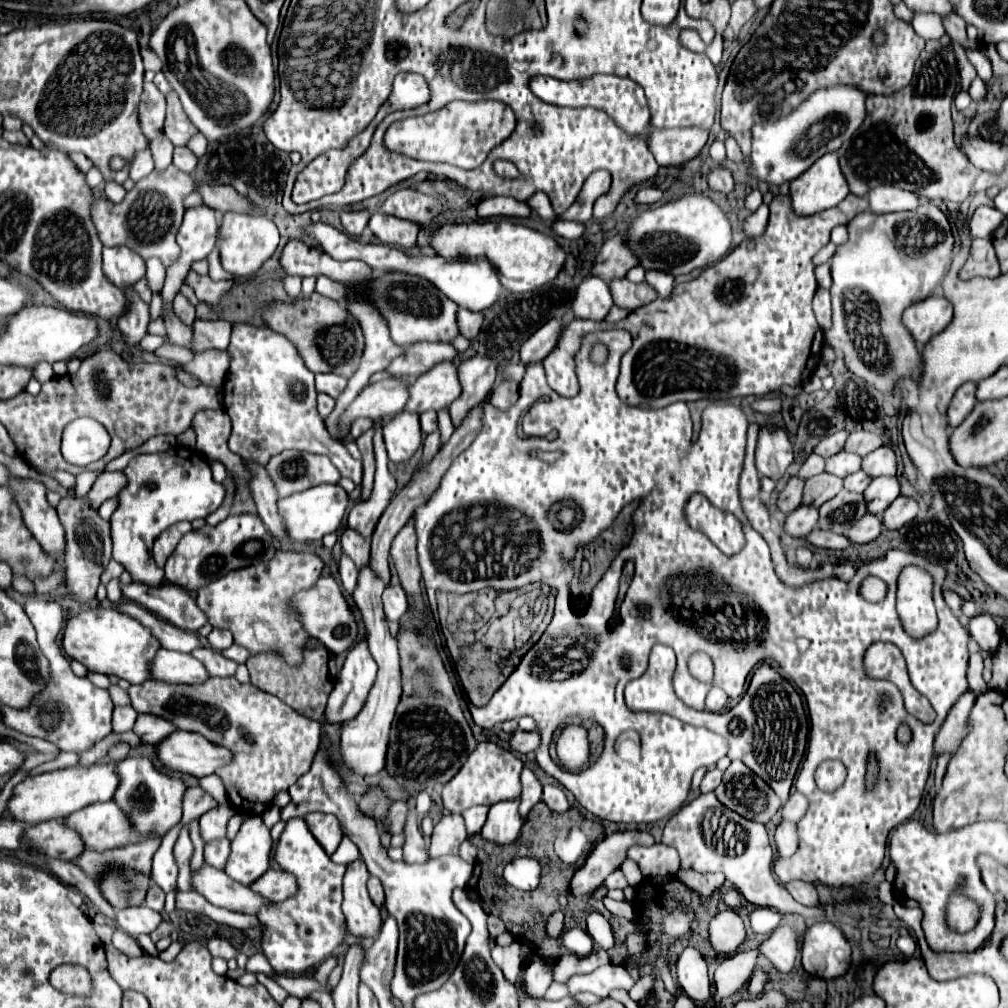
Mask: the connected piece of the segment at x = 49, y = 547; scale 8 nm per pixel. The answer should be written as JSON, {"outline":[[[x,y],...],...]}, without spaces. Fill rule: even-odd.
{"outline":[[[11,476],[9,488],[23,512],[25,526],[33,532],[35,540],[55,560],[65,558],[65,532],[57,518],[55,508],[47,502],[47,488],[37,480],[17,480]]]}

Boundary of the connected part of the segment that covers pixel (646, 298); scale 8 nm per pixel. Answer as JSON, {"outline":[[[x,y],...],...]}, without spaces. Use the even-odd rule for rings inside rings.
{"outline":[[[621,278],[621,280],[613,280],[609,284],[609,288],[611,288],[613,302],[619,308],[627,308],[627,310],[635,310],[635,308],[645,306],[657,298],[657,292],[647,282],[633,284],[627,278]]]}

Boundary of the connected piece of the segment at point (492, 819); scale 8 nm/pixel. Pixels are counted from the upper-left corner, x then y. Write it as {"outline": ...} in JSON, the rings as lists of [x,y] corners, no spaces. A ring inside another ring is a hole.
{"outline":[[[519,798],[493,804],[489,810],[485,828],[481,830],[483,838],[497,842],[497,844],[513,842],[519,836],[519,830],[523,826],[521,814],[517,808],[519,808]]]}

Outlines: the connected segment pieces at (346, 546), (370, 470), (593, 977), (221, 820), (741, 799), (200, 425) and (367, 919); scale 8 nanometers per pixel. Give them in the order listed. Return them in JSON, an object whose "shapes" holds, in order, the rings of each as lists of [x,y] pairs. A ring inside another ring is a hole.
{"shapes":[[[[345,528],[343,530],[341,546],[343,546],[343,552],[349,554],[351,560],[357,564],[357,568],[361,568],[361,566],[365,566],[369,562],[369,546],[371,546],[371,542],[365,540],[353,528]]],[[[372,427],[366,433],[361,434],[355,444],[363,456],[363,482],[361,482],[361,502],[369,500],[373,490],[373,474],[375,474],[375,457],[373,450],[373,436],[375,429]]],[[[605,964],[599,966],[597,970],[593,970],[591,974],[585,976],[573,976],[567,986],[569,986],[569,994],[575,996],[579,992],[593,992],[601,998],[607,998],[611,990],[615,988],[623,988],[623,990],[631,990],[633,988],[633,978],[627,974],[627,970],[623,966],[615,966],[615,964]]],[[[229,802],[219,804],[217,808],[205,813],[199,818],[200,834],[203,842],[213,842],[213,840],[223,840],[227,822],[237,810],[231,808]]],[[[741,760],[731,762],[715,794],[729,810],[759,824],[767,824],[781,808],[781,800],[773,788],[769,788],[769,784],[753,774]]],[[[201,410],[193,416],[191,426],[197,434],[197,450],[211,460],[219,460],[237,478],[237,498],[241,502],[249,500],[249,490],[245,488],[245,466],[241,458],[227,448],[231,434],[231,420],[219,410]]],[[[361,858],[349,862],[345,878],[343,878],[343,914],[349,926],[349,932],[353,936],[363,936],[363,938],[377,938],[379,930],[381,930],[381,916],[379,916],[379,908],[373,904],[373,900],[367,894],[365,882],[369,878],[369,870],[365,866],[365,862]]]]}

